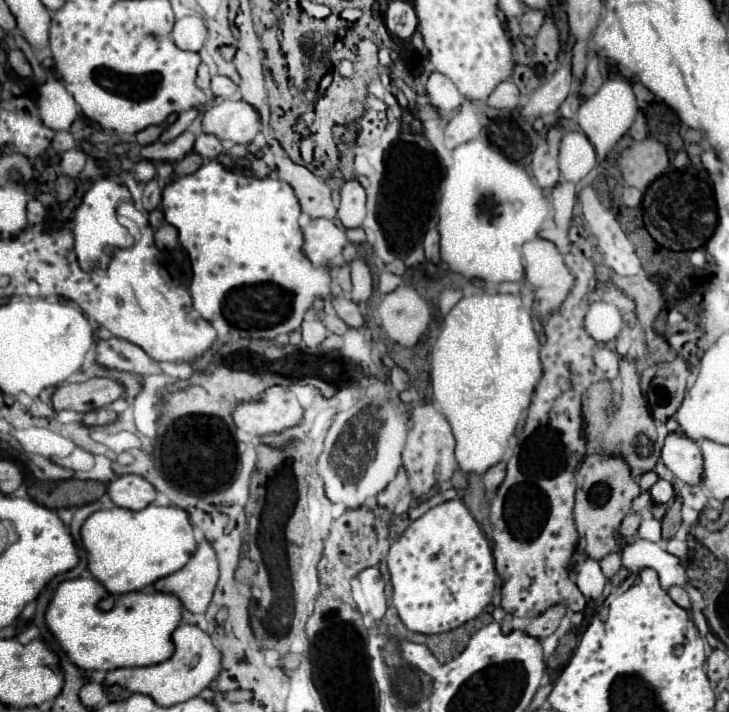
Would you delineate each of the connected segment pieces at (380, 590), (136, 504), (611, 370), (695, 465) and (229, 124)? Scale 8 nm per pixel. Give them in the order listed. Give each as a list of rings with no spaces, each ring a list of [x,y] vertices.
[[[368,567],[358,573],[360,589],[366,597],[368,611],[374,619],[382,619],[386,613],[386,595],[384,595],[384,579],[380,567]]]
[[[122,475],[108,483],[108,495],[116,507],[140,511],[156,499],[156,489],[140,475]]]
[[[600,347],[594,353],[594,365],[606,375],[606,379],[614,381],[618,377],[618,363],[620,363],[620,355],[616,351],[610,351],[606,347]]]
[[[674,431],[666,435],[660,459],[680,481],[688,485],[700,483],[702,453],[698,443],[688,439],[684,433]]]
[[[224,99],[218,105],[208,107],[202,115],[204,133],[242,145],[252,143],[260,127],[260,113],[242,99]]]

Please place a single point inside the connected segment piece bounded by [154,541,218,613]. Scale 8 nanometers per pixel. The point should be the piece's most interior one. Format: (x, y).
(194, 584)

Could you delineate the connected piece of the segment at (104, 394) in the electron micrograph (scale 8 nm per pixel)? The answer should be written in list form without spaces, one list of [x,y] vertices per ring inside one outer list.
[[[94,377],[84,383],[64,383],[56,389],[52,395],[52,407],[56,411],[72,409],[80,413],[88,413],[100,407],[110,405],[112,401],[120,399],[124,395],[124,385],[106,379],[106,377]]]

